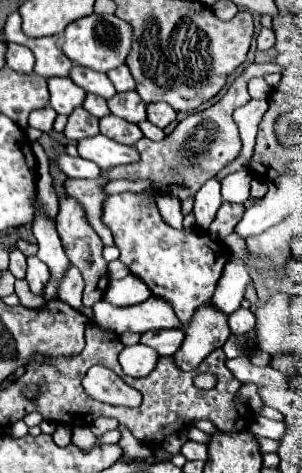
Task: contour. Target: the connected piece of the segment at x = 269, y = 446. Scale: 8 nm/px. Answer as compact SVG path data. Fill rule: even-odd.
M255 436L255 440L257 440L259 450L263 454L267 454L267 452L279 452L279 446L281 446L279 440L269 440L269 438L263 438L263 436Z

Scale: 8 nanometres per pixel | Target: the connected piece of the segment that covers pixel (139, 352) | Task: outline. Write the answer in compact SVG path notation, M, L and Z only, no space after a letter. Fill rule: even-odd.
M135 344L129 348L123 348L119 354L119 362L123 366L123 372L127 376L147 376L155 370L159 360L159 354L153 348L147 348L145 344Z

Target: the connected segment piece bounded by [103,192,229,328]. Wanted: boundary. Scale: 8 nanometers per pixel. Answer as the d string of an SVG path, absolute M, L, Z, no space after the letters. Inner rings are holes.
M133 192L107 196L103 202L103 222L113 234L115 246L121 252L121 262L125 262L155 296L165 298L165 302L173 306L177 318L181 318L181 326L187 328L195 308L213 296L215 284L229 260L227 246L223 242L213 242L209 234L201 230L171 228L163 222L153 202Z

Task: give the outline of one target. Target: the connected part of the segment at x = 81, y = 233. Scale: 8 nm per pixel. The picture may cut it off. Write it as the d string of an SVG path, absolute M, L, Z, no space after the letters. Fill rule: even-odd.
M61 196L59 198L59 214L57 214L57 232L61 234L61 242L65 248L67 258L71 260L73 266L79 268L79 272L85 278L85 290L83 290L83 306L93 306L95 302L99 302L109 286L109 278L107 278L107 262L103 260L101 252L103 252L103 244L99 240L99 236L93 232L93 228L87 224L85 220L85 212L81 208L79 202L75 202L69 196Z

